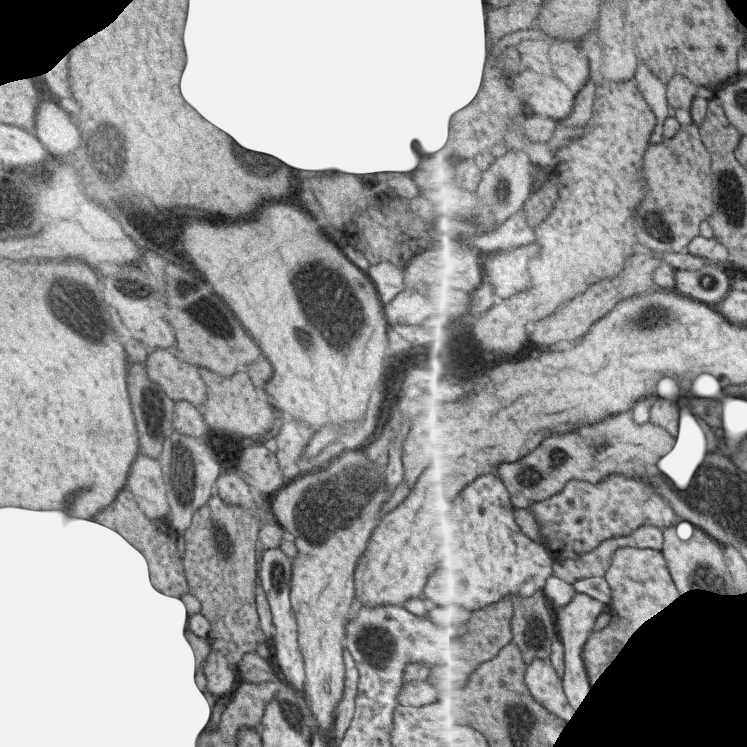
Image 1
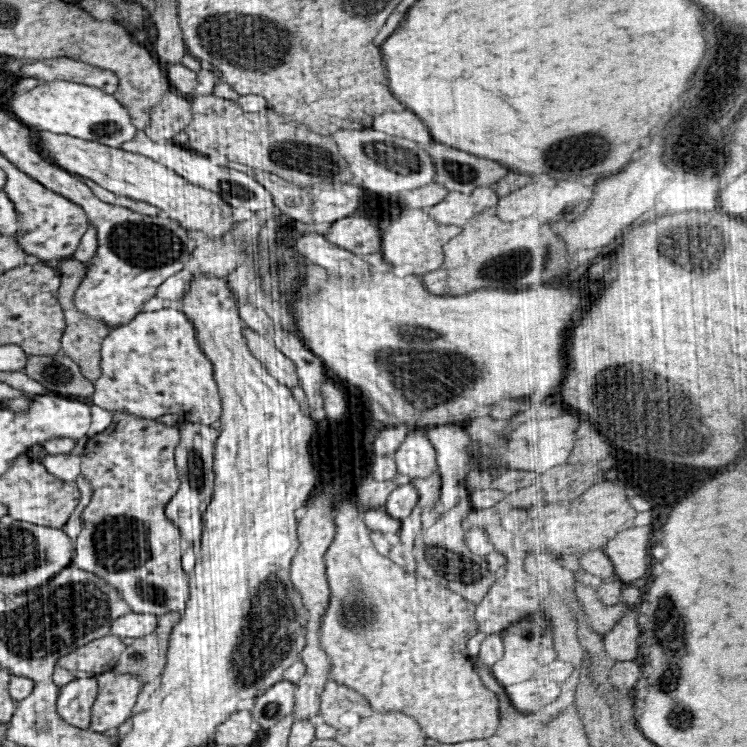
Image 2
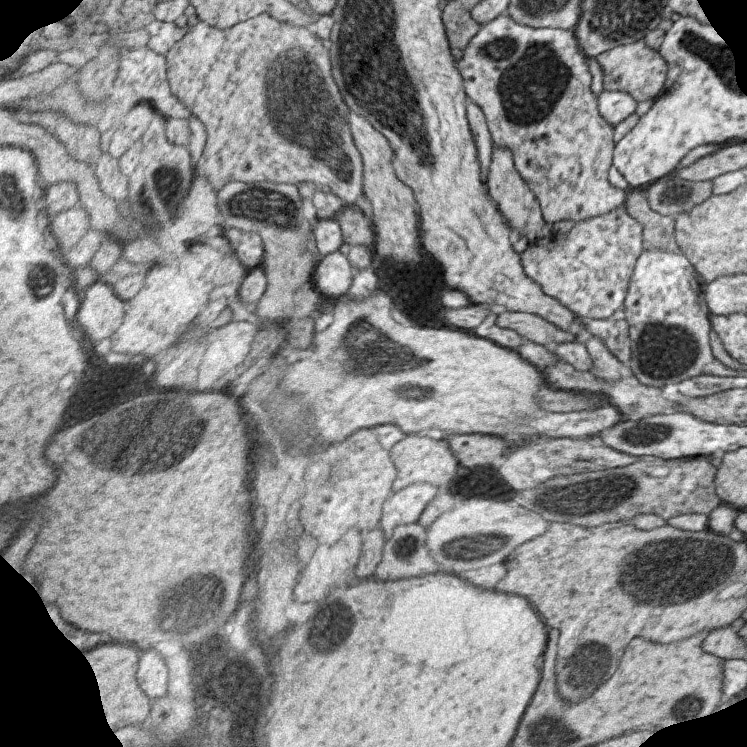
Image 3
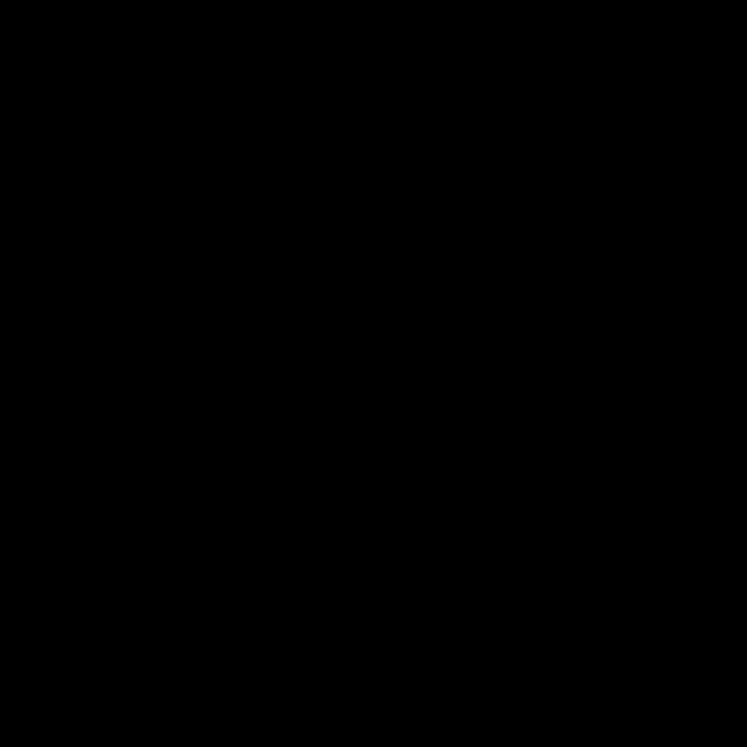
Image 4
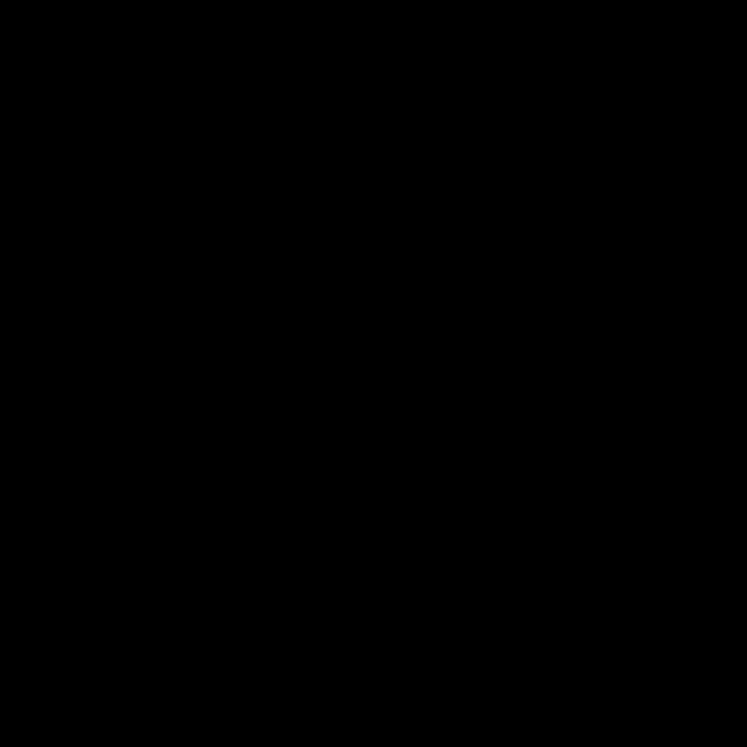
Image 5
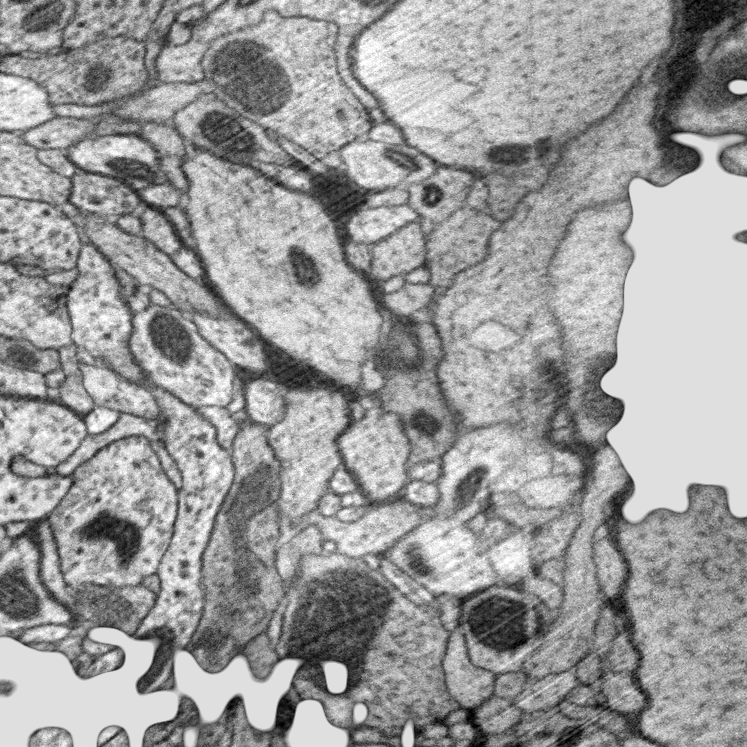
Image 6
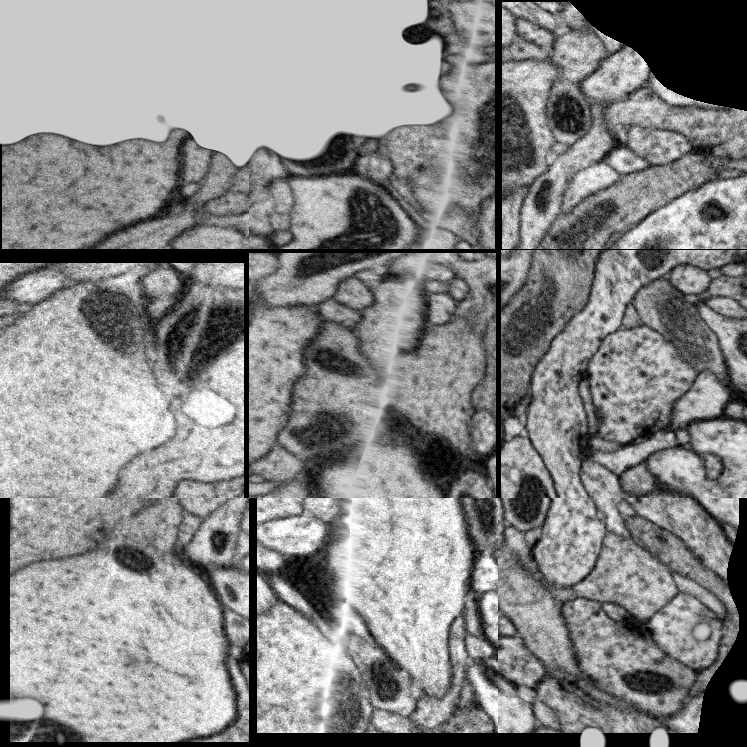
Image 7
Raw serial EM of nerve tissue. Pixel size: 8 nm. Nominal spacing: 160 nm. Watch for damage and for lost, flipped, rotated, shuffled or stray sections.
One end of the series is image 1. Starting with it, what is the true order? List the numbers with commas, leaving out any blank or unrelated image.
1, 2, 3, 6, 7

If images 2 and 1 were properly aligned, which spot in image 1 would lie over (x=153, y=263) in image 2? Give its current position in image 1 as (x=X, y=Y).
(x=390, y=626)

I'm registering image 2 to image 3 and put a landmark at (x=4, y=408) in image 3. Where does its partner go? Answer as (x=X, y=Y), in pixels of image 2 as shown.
(x=744, y=511)

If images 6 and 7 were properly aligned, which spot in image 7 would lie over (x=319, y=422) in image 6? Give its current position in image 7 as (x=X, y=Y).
(x=429, y=376)

